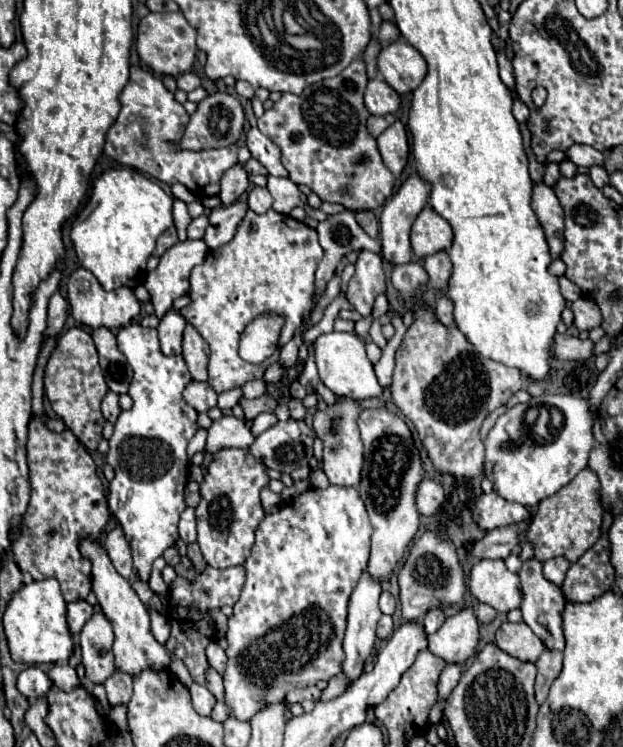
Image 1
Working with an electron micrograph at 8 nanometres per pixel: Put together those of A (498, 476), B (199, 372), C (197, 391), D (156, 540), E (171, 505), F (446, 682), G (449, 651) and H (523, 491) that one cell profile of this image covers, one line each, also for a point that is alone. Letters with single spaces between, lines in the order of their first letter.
A H
B
C
D E
F
G

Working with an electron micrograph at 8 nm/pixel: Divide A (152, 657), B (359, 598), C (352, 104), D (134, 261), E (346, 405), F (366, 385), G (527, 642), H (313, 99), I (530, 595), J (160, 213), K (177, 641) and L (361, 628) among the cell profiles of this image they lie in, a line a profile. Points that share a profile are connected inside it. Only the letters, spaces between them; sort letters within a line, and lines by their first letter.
A
B L
C H
D J
E
F
G
I
K

